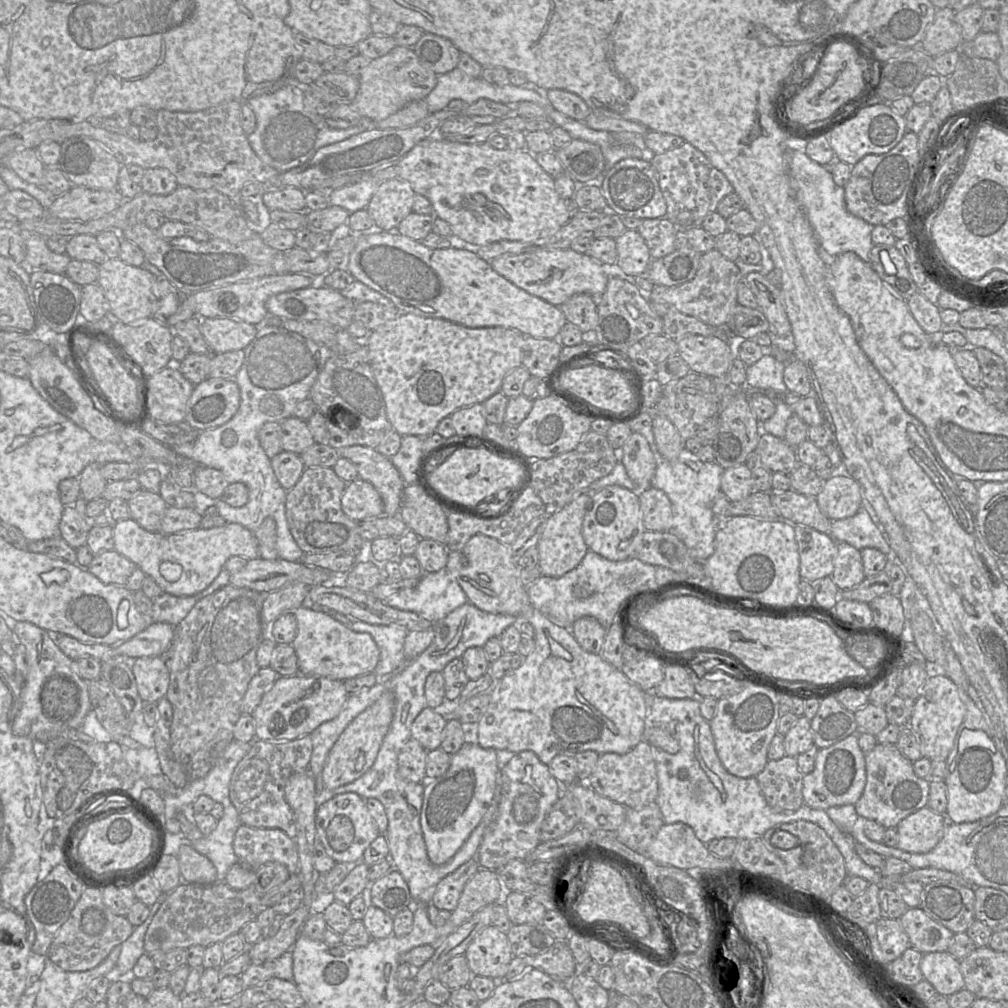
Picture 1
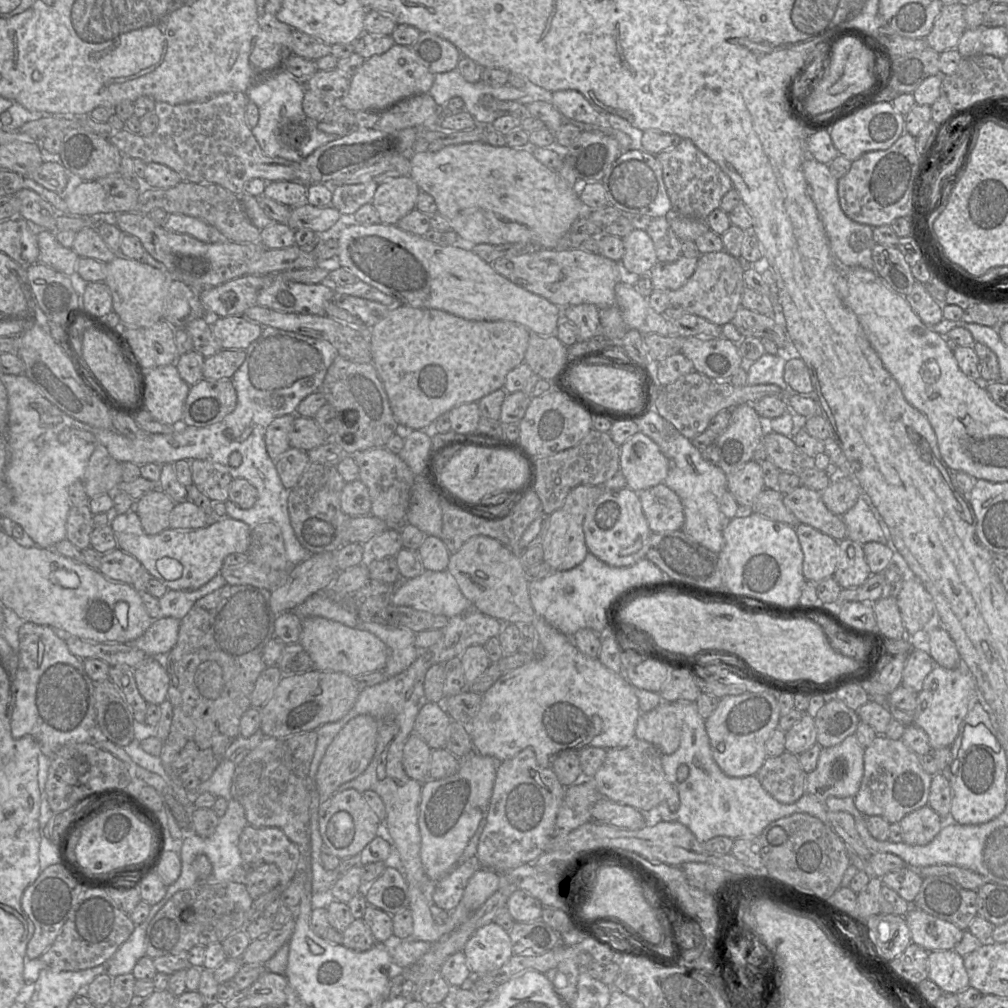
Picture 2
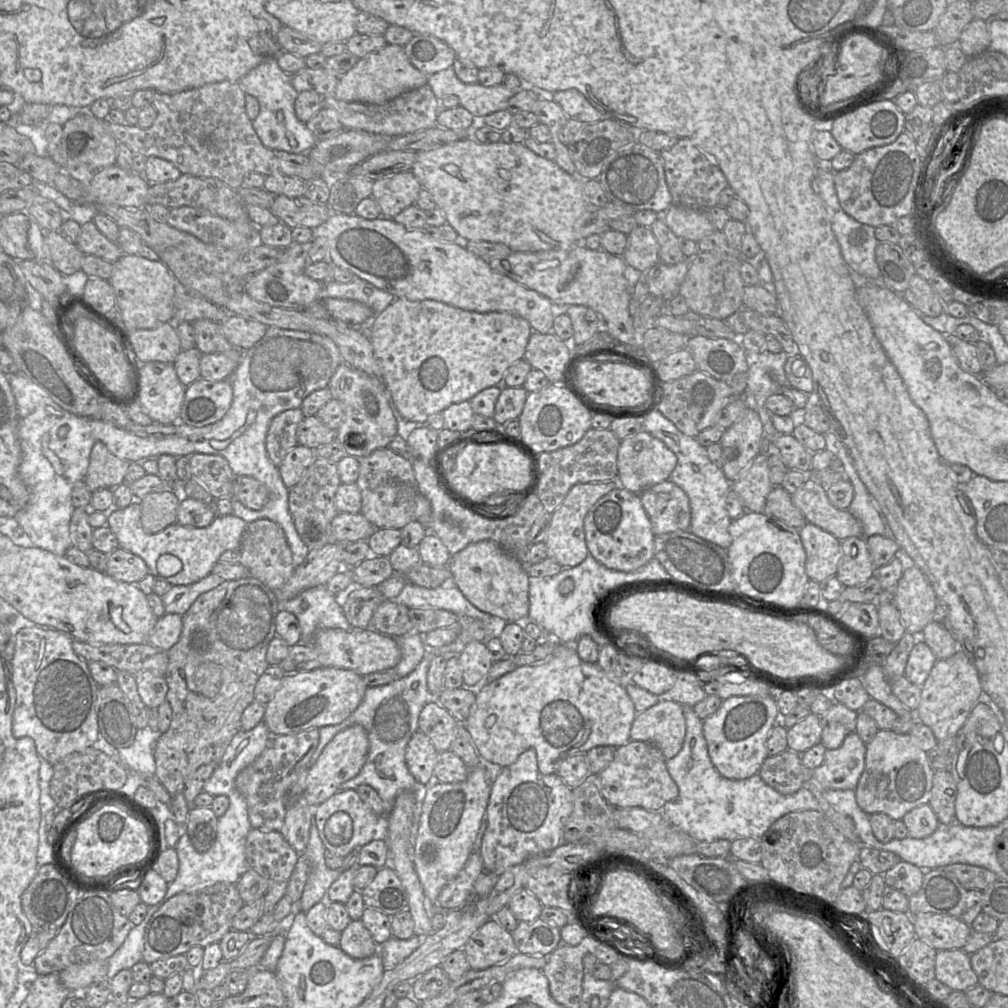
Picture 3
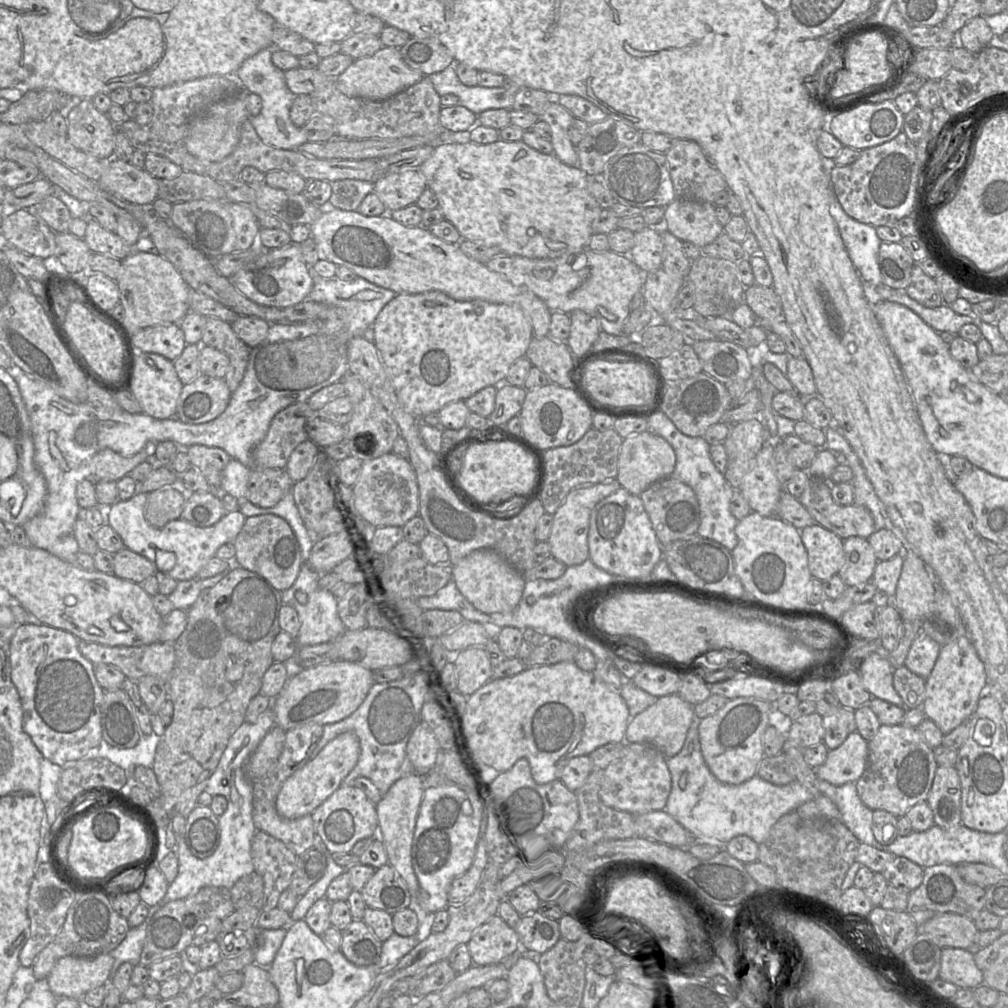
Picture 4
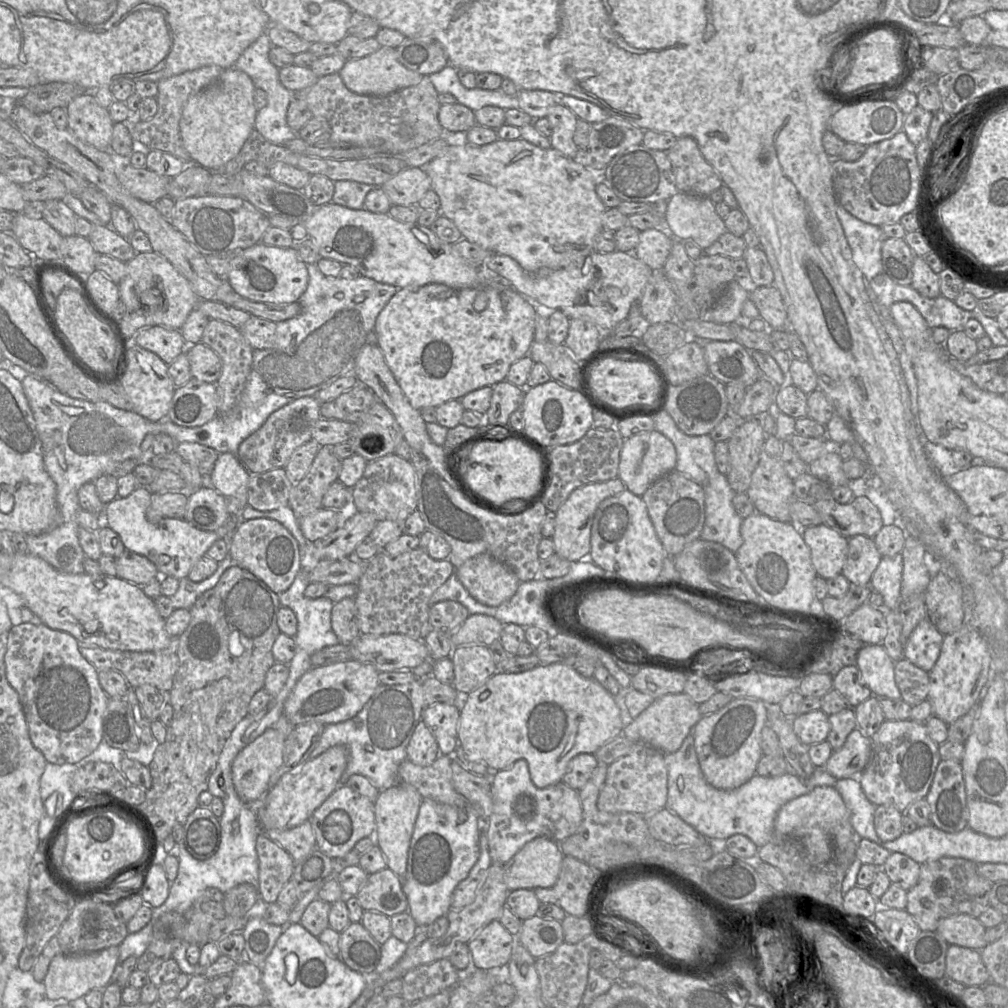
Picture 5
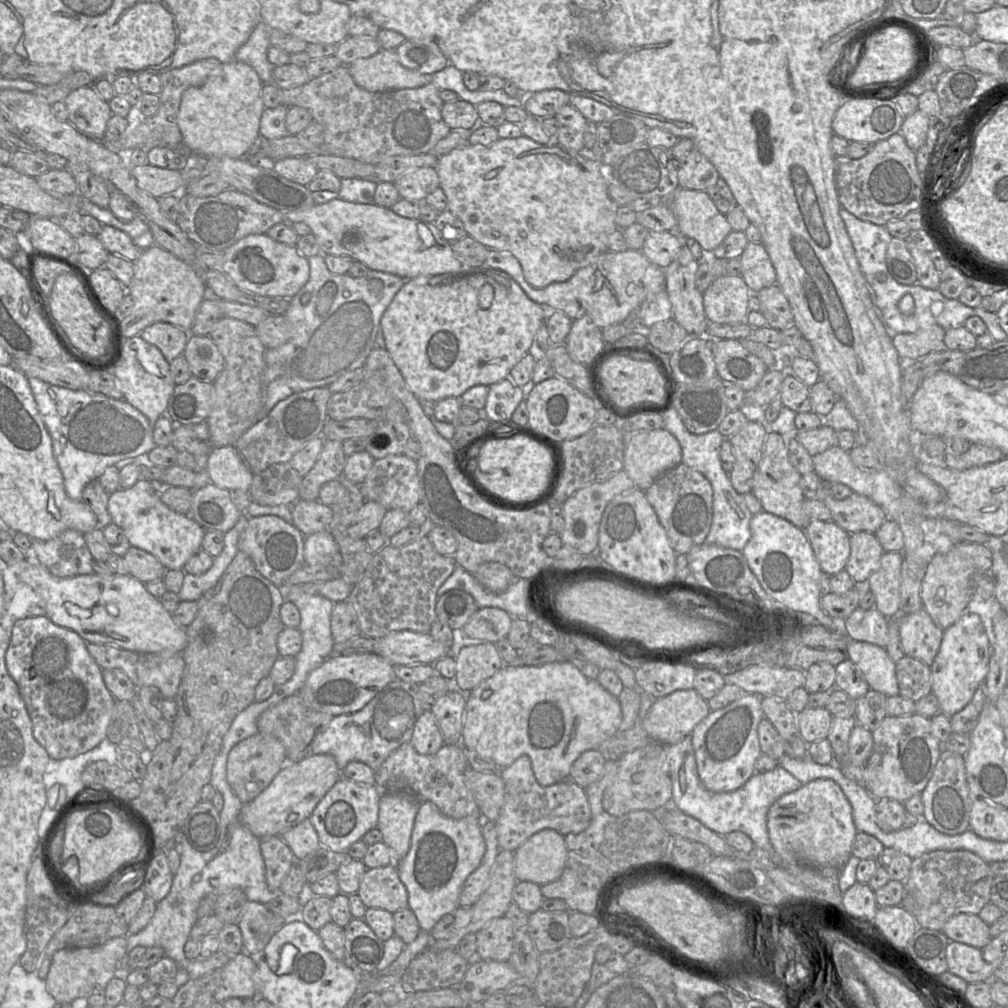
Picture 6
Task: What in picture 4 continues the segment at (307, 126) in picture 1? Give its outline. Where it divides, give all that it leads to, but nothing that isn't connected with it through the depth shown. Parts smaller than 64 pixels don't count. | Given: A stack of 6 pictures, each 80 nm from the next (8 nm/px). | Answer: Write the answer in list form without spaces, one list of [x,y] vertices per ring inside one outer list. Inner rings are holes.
[[[274,47],[265,48],[247,58],[233,75],[239,85],[250,93],[255,93],[262,99],[262,109],[254,117],[250,117],[252,124],[261,140],[274,148],[296,150],[307,142],[302,127],[295,126],[289,116],[290,108],[296,97],[288,88],[284,71],[276,67],[271,59]]]

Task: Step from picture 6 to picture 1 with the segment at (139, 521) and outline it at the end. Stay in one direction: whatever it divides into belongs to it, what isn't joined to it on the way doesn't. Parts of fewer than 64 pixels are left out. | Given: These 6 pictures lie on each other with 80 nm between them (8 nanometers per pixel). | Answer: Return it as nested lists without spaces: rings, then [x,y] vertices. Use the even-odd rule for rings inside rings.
[[[129,517],[114,523],[113,540],[114,550],[136,564],[146,576],[154,579],[164,593],[174,596],[192,596],[206,589],[232,556],[240,556],[247,560],[260,558],[253,532],[238,523],[165,534],[147,531]],[[165,561],[181,565],[182,574],[178,580],[167,581],[162,577],[159,569]]]

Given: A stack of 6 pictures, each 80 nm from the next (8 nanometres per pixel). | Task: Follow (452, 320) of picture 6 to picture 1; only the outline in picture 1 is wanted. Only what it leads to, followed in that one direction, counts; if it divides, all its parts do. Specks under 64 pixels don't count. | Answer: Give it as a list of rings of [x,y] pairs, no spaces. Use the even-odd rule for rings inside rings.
[[[400,314],[387,321],[365,338],[369,364],[382,392],[386,415],[393,429],[403,435],[426,437],[435,432],[438,423],[456,410],[484,403],[500,391],[504,378],[522,366],[525,335],[504,327],[469,328],[441,318],[424,318]]]

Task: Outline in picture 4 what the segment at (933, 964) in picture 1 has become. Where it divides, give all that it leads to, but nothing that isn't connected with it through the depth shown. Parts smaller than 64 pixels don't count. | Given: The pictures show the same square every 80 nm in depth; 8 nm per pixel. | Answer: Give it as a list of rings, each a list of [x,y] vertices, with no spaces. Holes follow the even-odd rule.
[[[942,948],[939,978],[967,989],[974,989],[983,983],[973,950],[961,948]]]

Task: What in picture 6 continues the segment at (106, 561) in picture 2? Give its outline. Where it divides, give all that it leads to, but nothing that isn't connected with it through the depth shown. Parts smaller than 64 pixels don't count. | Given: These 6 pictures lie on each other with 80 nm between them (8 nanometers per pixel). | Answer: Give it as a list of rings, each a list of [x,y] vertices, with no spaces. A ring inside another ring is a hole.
[[[131,546],[123,556],[128,574],[146,584],[162,580],[167,569],[151,553]]]

